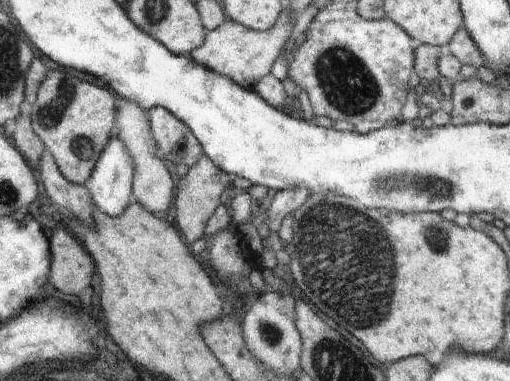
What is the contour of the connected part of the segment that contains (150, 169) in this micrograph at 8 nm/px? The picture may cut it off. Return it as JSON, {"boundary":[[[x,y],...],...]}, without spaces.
{"boundary":[[[121,98],[118,111],[116,111],[116,127],[116,135],[124,143],[124,147],[130,151],[130,157],[132,157],[132,163],[134,163],[134,175],[132,175],[133,200],[154,215],[158,215],[158,213],[164,215],[163,212],[167,211],[170,207],[170,201],[172,201],[174,181],[172,181],[172,175],[170,175],[170,171],[164,163],[164,158],[159,153],[156,143],[154,143],[154,136],[150,129],[146,111],[140,109],[140,105]]]}

